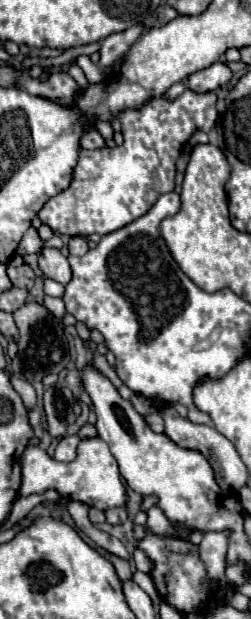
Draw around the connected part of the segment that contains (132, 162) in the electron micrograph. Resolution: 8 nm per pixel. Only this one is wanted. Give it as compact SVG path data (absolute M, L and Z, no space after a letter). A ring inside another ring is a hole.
M186 88L178 98L168 100L164 96L150 98L140 108L126 108L120 114L122 124L122 136L124 142L116 148L100 148L100 150L80 150L78 164L72 172L72 182L66 190L50 198L42 210L38 212L38 218L42 224L50 226L54 234L62 236L88 236L88 234L110 234L132 220L140 218L148 212L148 208L156 202L156 198L164 192L174 190L174 176L176 176L176 160L180 156L182 146L190 140L190 136L198 130L210 132L216 124L218 112L216 112L216 94L214 92L194 92Z

